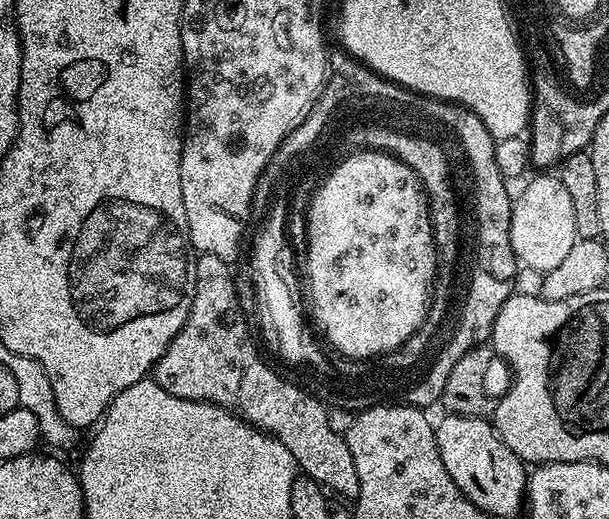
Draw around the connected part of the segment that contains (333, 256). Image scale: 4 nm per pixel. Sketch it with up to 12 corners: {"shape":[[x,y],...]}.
{"shape":[[350,153],[307,206],[310,317],[341,358],[429,320],[419,175]]}

